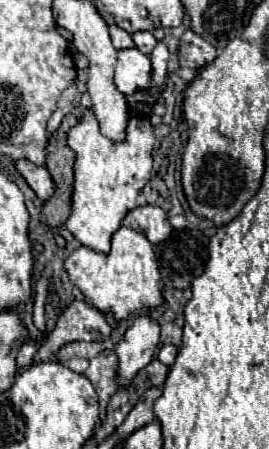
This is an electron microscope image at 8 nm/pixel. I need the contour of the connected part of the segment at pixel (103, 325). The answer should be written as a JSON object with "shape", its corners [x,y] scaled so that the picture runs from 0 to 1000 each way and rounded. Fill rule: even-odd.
{"shape":[[[268,673],[223,704],[201,739],[126,788],[126,806],[178,802],[245,762],[387,762],[416,748],[416,726],[394,717],[387,699],[320,673]]]}

